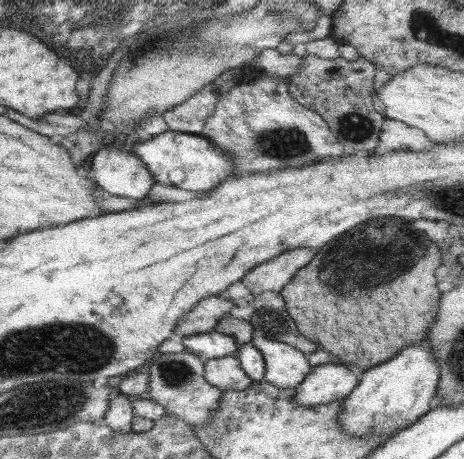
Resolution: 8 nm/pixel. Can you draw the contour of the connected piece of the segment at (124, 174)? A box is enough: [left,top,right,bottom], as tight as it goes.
[91,147,155,199]

